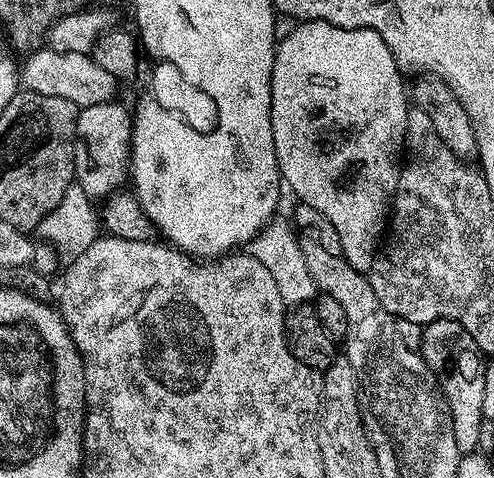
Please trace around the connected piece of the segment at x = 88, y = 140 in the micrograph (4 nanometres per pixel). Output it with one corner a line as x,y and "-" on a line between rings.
119,101
90,104
80,110
76,121
76,177
75,185
86,192
86,196
93,200
104,200
125,185
128,173
128,158
132,154
132,116
129,107
119,106

